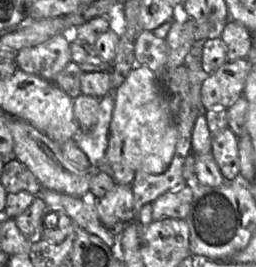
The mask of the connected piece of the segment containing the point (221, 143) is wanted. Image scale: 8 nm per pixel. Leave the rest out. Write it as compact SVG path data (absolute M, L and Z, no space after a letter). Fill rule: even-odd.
M229 128L212 135L211 152L225 181L233 181L240 172L238 137Z

